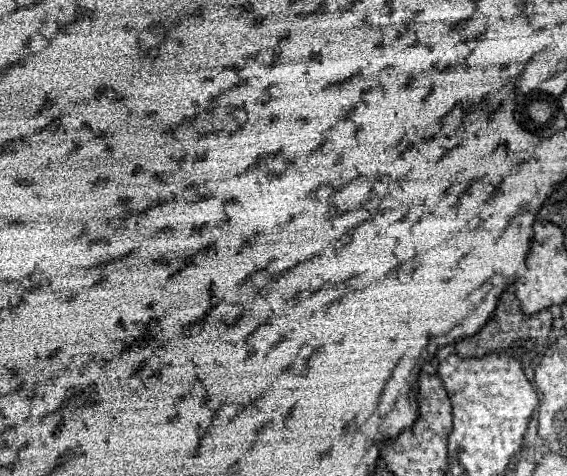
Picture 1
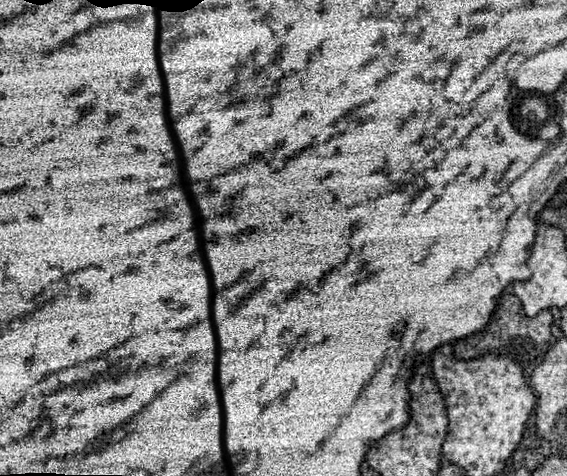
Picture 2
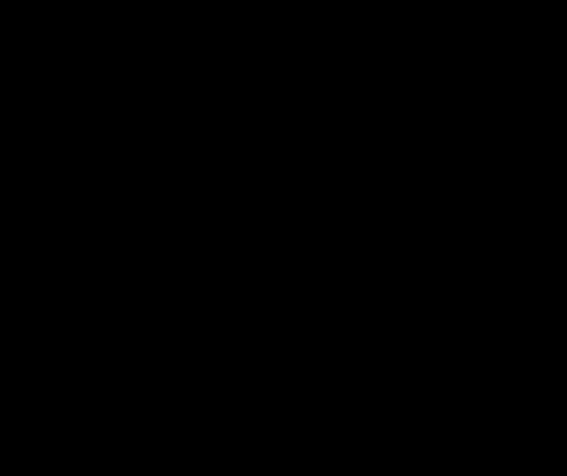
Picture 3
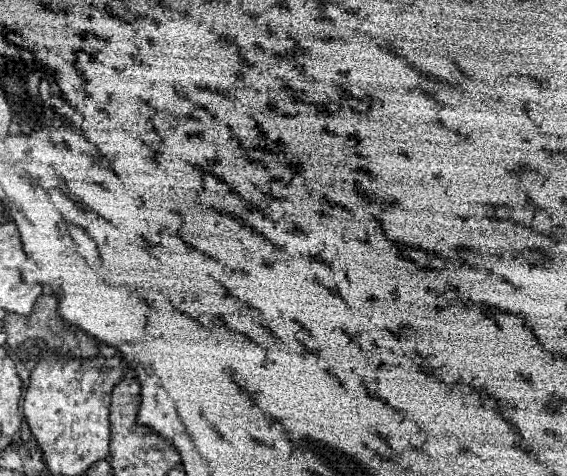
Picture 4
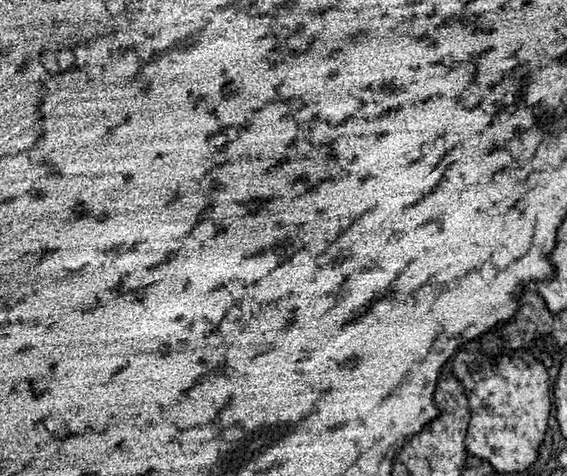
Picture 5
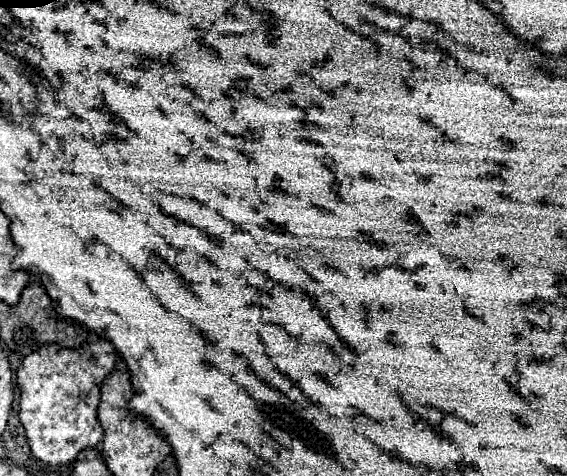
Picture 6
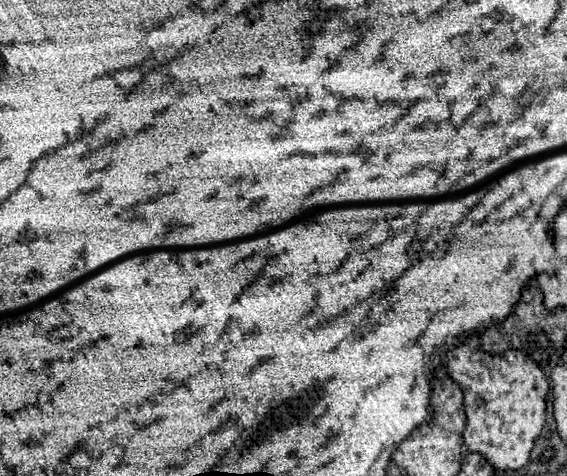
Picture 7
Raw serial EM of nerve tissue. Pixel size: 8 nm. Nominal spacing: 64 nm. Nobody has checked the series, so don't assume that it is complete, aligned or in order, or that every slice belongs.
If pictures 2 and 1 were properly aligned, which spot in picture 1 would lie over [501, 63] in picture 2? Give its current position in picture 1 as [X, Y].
[509, 62]

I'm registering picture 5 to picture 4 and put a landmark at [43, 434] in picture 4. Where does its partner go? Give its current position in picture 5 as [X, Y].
[530, 430]

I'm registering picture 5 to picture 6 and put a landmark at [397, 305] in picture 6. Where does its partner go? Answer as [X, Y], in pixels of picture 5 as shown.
[172, 312]

